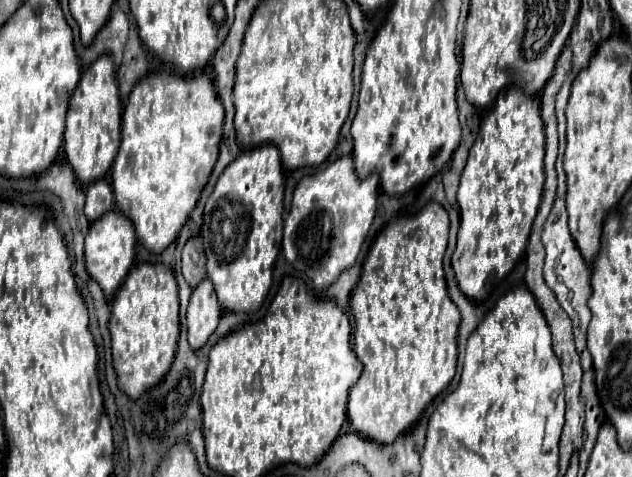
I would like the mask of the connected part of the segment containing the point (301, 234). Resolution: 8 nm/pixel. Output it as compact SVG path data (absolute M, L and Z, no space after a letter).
M350 155L336 159L324 171L302 177L294 189L290 213L284 221L282 249L286 261L302 271L314 285L316 293L328 289L346 269L350 269L360 253L364 239L376 215L376 199L380 189L376 171L360 181Z

